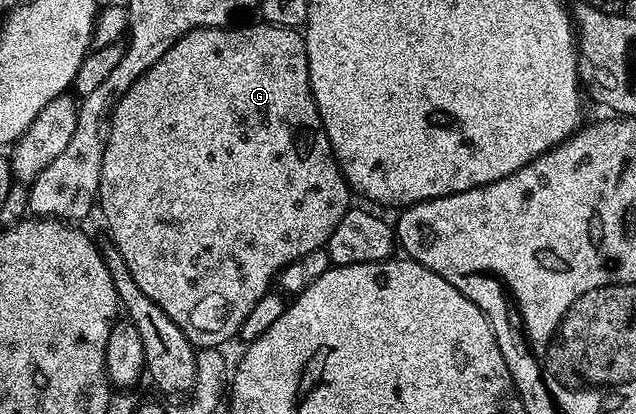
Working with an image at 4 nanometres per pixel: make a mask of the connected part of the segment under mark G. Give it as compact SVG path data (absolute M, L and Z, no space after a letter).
M256 23L257 25L241 25L238 29L234 27L222 27L219 29L193 29L187 35L183 35L178 41L174 41L173 45L163 55L163 59L159 59L159 63L155 63L150 69L139 79L135 79L135 83L125 92L123 99L119 99L119 103L113 108L113 116L109 118L109 138L107 139L107 151L103 151L103 167L101 168L101 186L97 188L99 198L99 213L103 218L104 228L113 245L123 255L123 260L127 265L127 269L131 271L131 278L135 279L135 283L139 285L140 291L147 295L147 299L151 299L152 303L157 303L159 307L167 313L175 326L183 331L183 335L187 337L194 347L201 349L212 349L214 347L224 346L224 341L229 341L232 337L236 338L241 332L241 324L243 319L247 319L247 315L251 315L251 307L255 307L255 303L259 303L259 299L263 299L265 293L270 292L272 283L280 274L285 266L295 263L295 259L303 259L303 255L308 255L310 251L323 249L328 246L331 231L335 231L335 227L339 227L339 219L343 219L343 215L351 207L351 190L349 184L345 182L345 177L341 173L341 168L337 166L337 160L333 154L331 143L327 139L327 131L321 125L321 116L315 107L315 99L313 92L309 86L309 68L307 67L307 51L305 50L305 38L297 29L284 29L282 25L271 25L268 23Z

